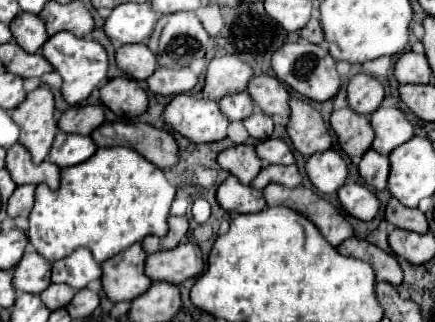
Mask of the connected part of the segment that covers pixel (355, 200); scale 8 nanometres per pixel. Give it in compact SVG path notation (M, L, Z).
M345 182L343 188L339 188L337 196L345 212L349 212L359 220L373 220L381 206L377 196L359 182Z

